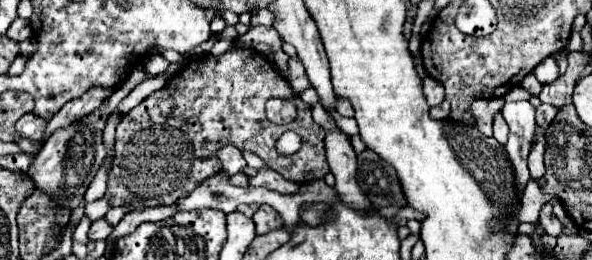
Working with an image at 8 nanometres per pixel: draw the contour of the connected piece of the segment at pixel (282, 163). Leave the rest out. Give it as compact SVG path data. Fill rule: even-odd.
M233 46L229 52L221 56L211 56L211 54L193 56L187 62L187 68L173 74L161 90L147 96L137 108L133 108L119 122L117 142L115 142L115 164L109 174L107 198L111 200L113 206L133 206L135 210L143 210L149 206L175 204L179 198L183 198L183 194L189 194L205 178L221 170L219 158L215 158L215 154L219 146L225 146L225 144L233 144L239 150L249 150L261 156L271 170L279 172L281 176L297 184L307 184L311 180L325 178L325 174L329 174L329 166L325 160L325 146L323 146L325 130L313 122L311 106L301 100L295 100L297 112L299 112L295 122L279 126L279 124L269 122L265 116L265 102L275 96L291 100L289 84L277 72L277 68L271 66L267 58L255 50ZM285 130L295 130L303 140L301 150L293 156L281 156L275 150L275 142Z

